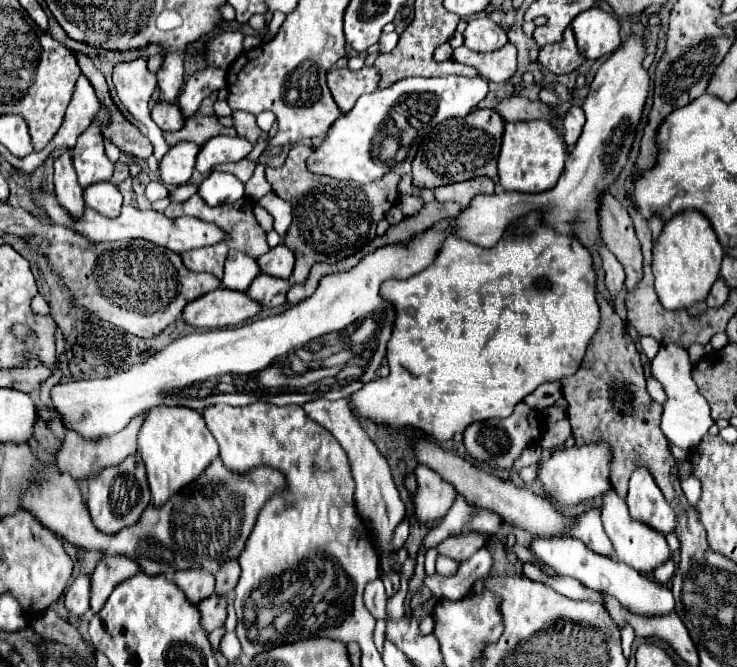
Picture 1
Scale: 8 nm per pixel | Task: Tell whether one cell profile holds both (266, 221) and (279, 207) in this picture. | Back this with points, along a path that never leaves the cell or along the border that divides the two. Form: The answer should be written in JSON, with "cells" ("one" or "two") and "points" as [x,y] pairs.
{"cells":"two","points":[[258,203],[259,205],[261,205],[261,207],[264,207],[268,212],[272,213],[274,219],[274,229]]}

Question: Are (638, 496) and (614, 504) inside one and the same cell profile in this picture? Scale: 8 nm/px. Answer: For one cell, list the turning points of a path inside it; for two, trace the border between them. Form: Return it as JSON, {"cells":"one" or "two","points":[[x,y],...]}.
{"cells":"two","points":[[626,497],[629,513],[633,519],[647,523],[647,525],[651,525],[651,527],[660,530],[661,533],[666,534]]}

